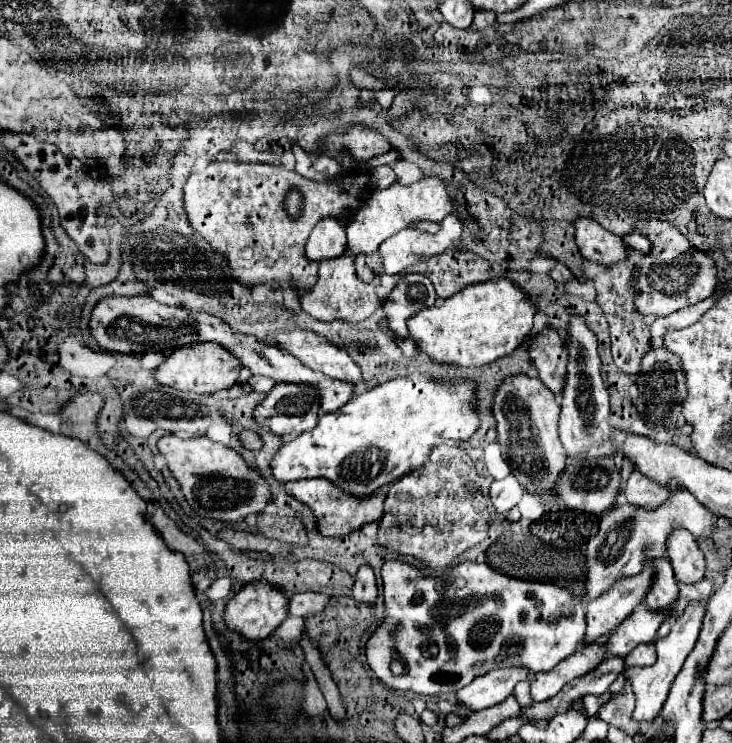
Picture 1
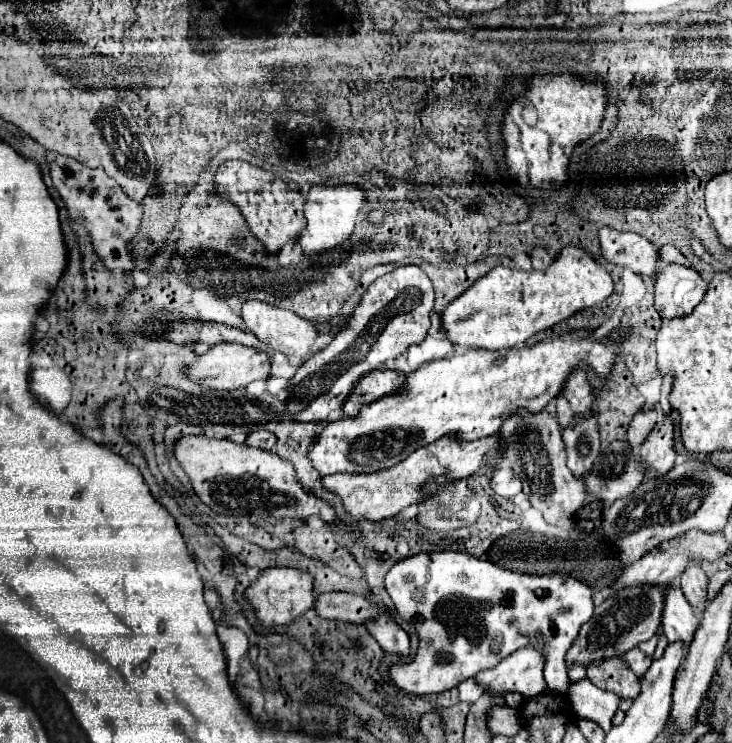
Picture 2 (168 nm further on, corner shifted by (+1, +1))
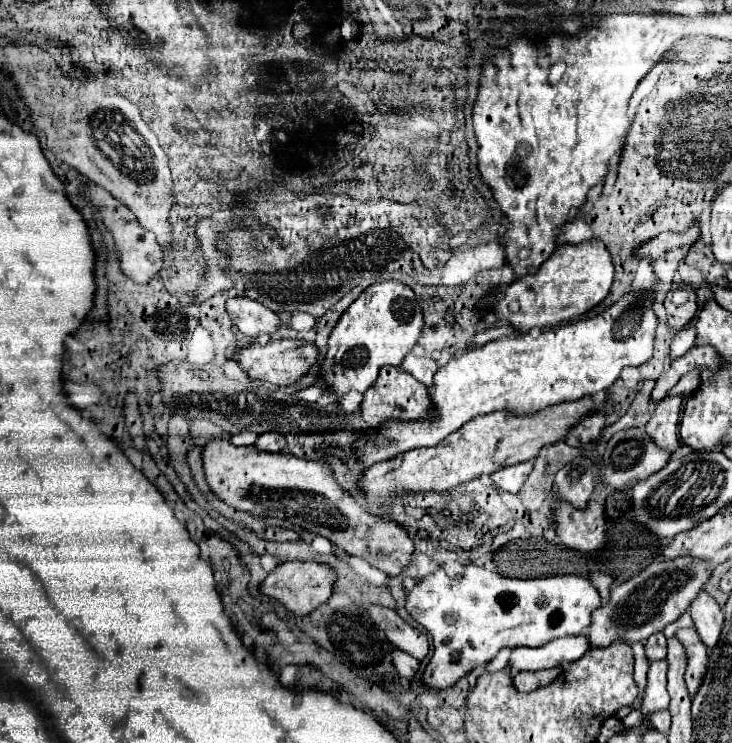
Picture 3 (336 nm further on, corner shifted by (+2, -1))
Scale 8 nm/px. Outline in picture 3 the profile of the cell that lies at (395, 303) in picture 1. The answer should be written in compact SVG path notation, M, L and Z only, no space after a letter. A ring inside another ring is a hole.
M379 281L369 285L341 315L331 337L325 363L321 365L323 385L335 395L347 391L365 393L385 365L401 365L423 331L423 315L415 293L399 281Z

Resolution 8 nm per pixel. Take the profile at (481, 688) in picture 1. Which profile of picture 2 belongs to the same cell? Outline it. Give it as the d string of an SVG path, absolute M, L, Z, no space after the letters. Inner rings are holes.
M528 647L512 653L512 657L506 657L496 667L480 671L474 681L494 699L502 699L506 693L536 697L546 689L542 667L544 657Z

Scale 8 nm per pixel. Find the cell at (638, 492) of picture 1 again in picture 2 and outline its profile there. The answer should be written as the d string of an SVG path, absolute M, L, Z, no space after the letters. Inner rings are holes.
M670 419L656 425L646 437L640 449L640 461L646 465L646 471L654 471L656 477L666 475L674 467L674 425Z

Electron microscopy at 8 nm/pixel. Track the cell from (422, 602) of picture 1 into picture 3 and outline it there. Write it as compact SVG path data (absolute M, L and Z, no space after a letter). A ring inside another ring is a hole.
M465 567L465 573L459 581L453 581L445 575L443 569L427 575L417 583L407 595L409 615L427 629L433 637L435 653L427 665L421 681L431 689L447 689L471 669L491 661L501 647L519 647L519 645L543 645L549 639L563 635L579 635L591 623L591 613L601 605L601 597L589 579L579 575L557 575L543 579L507 579L499 573L491 573L483 567Z

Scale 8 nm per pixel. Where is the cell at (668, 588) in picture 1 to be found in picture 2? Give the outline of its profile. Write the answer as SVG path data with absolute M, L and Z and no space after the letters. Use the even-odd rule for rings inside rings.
M676 583L666 585L664 609L662 609L662 631L668 637L668 641L680 639L688 647L696 627L698 627L698 617L692 605L688 603L688 599L684 597L684 593L680 591L680 587Z

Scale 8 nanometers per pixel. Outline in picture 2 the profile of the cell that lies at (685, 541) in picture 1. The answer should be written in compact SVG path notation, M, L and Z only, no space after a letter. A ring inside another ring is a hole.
M692 561L686 571L682 573L680 579L680 589L684 593L684 597L692 603L692 607L696 607L698 611L704 609L706 603L706 585L708 585L708 577L702 571L698 561Z

